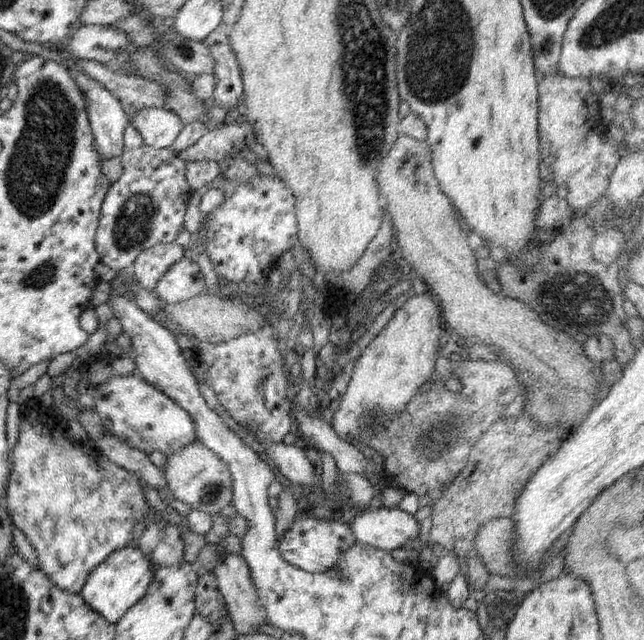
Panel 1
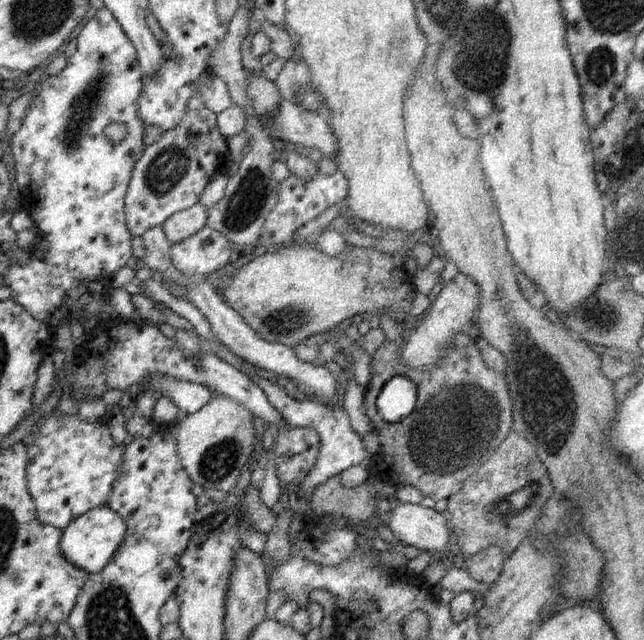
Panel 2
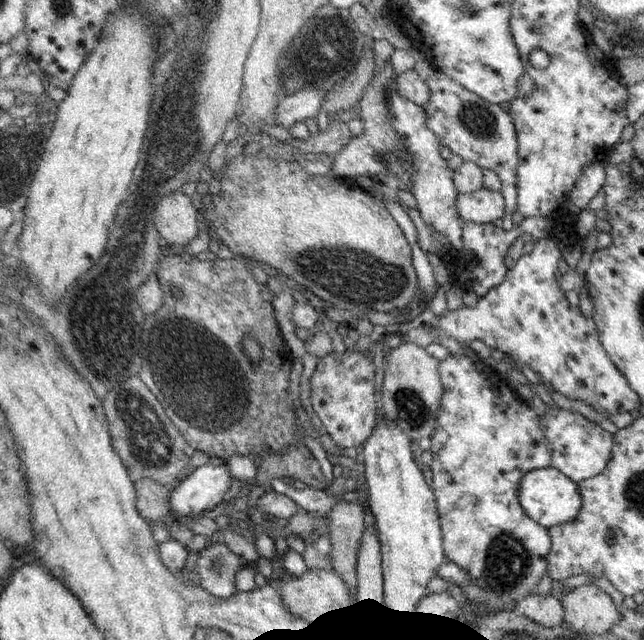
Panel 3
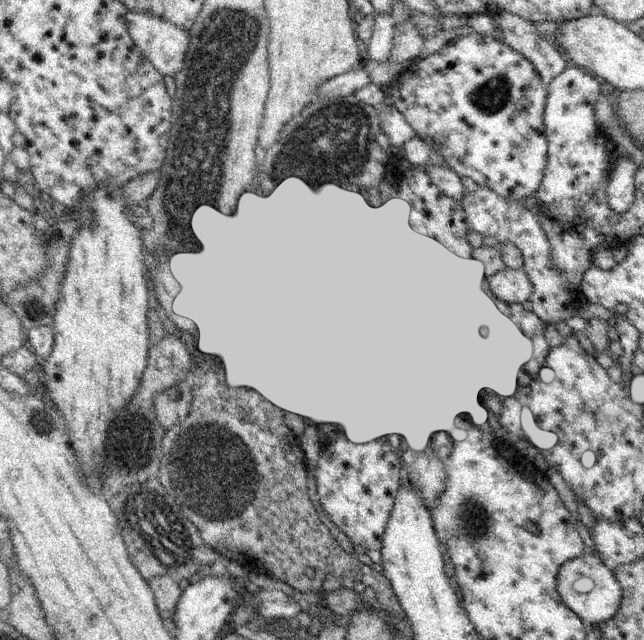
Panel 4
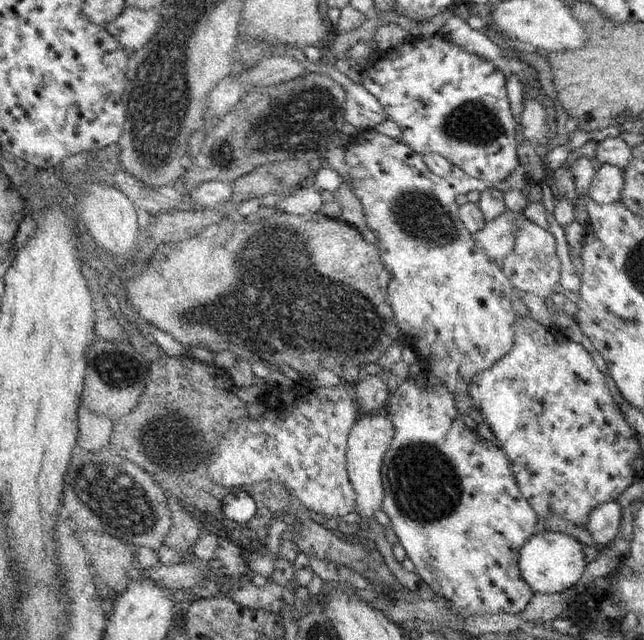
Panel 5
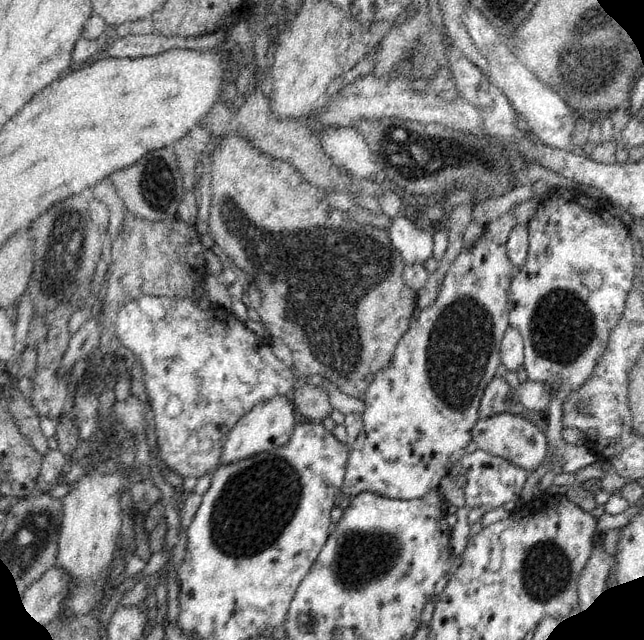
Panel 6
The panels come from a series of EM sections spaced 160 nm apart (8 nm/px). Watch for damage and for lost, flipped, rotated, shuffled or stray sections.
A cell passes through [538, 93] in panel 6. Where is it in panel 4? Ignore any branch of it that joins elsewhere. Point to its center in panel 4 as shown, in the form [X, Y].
[164, 46]

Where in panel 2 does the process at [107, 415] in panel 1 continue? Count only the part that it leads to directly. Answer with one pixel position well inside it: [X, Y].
[190, 398]

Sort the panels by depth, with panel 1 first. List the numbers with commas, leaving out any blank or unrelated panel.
1, 2, 3, 4, 5, 6

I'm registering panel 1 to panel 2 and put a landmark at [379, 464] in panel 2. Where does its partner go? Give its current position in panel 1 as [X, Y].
[371, 483]

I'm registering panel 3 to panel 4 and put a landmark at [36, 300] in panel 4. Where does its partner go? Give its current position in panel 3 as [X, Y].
[8, 189]

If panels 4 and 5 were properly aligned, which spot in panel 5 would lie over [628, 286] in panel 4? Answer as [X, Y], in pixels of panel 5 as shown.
[590, 256]

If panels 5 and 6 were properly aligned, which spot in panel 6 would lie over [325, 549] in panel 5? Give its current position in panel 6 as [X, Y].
[129, 470]

